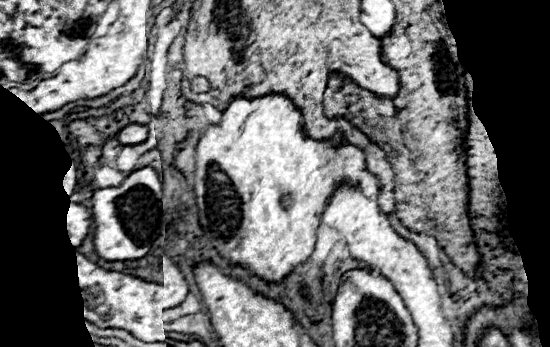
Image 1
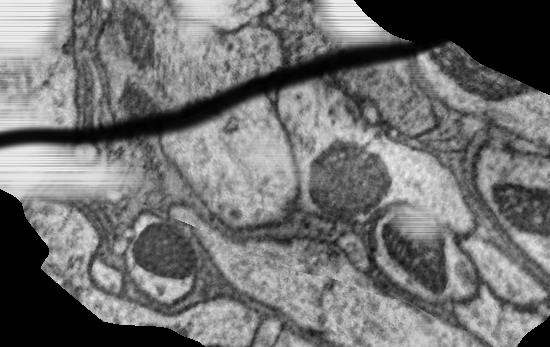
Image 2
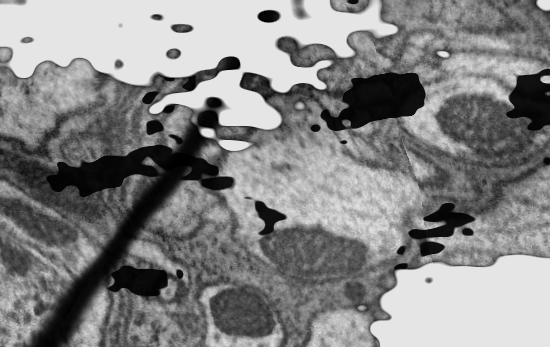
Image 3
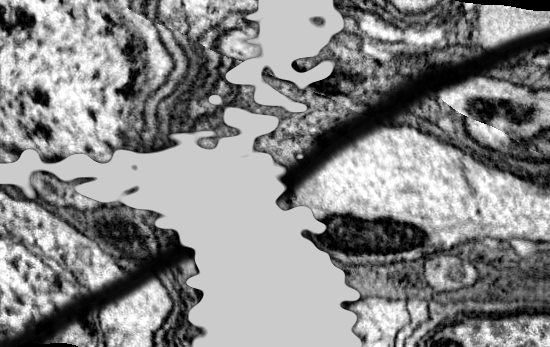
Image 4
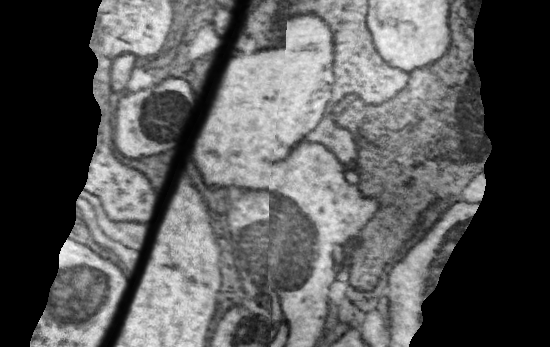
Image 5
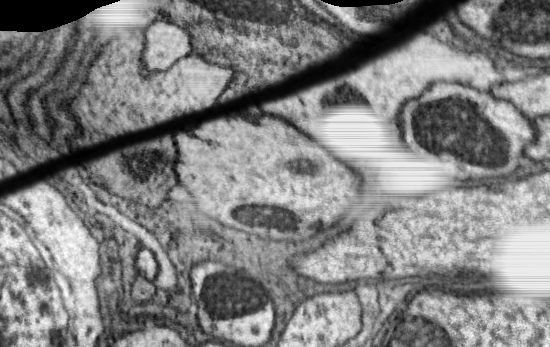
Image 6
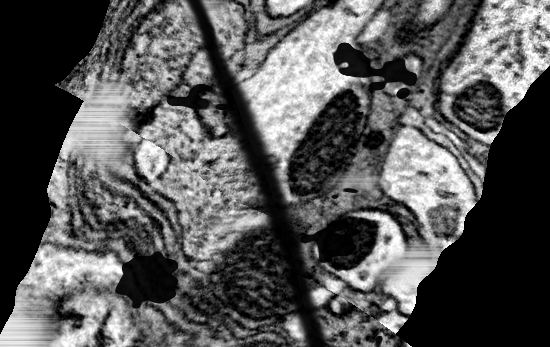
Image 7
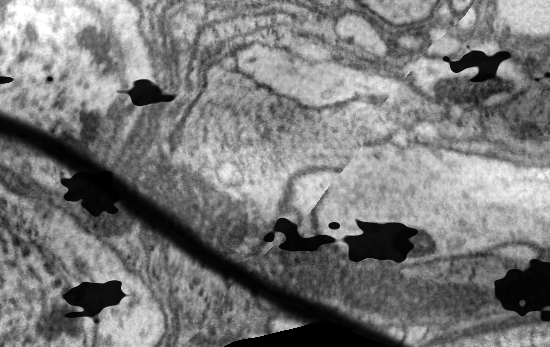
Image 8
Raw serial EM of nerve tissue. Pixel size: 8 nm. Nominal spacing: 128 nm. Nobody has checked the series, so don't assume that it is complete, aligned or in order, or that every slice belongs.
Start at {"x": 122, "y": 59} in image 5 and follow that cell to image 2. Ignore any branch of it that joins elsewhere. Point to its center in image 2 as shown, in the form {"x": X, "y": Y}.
{"x": 109, "y": 280}

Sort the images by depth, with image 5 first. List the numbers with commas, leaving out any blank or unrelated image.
5, 2, 6, 1, 3, 7, 4, 8

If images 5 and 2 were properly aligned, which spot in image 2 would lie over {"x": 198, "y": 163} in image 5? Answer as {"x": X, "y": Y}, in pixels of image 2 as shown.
{"x": 226, "y": 199}

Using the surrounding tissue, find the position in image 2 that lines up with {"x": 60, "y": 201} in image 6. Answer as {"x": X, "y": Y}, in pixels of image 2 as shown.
{"x": 76, "y": 105}

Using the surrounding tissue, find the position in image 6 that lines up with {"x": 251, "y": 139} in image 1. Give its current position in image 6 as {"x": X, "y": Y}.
{"x": 240, "y": 169}

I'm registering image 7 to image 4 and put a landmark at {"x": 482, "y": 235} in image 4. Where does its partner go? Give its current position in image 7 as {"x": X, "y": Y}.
{"x": 381, "y": 23}

